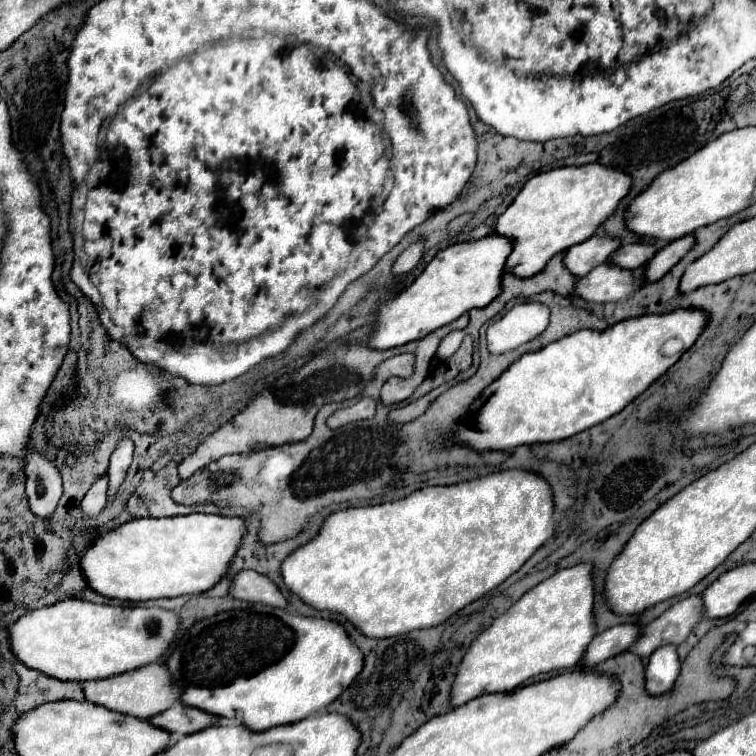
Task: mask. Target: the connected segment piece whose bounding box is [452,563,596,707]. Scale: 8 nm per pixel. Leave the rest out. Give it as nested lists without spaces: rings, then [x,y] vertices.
[[[592,563],[560,569],[522,595],[504,615],[494,619],[494,623],[472,641],[458,667],[452,685],[452,707],[464,705],[484,693],[512,691],[540,673],[576,667],[596,635],[592,569]]]

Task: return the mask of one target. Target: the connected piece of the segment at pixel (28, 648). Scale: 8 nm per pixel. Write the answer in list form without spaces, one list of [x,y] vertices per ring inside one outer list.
[[[64,599],[20,617],[10,627],[10,641],[24,665],[42,669],[42,673],[50,673],[50,677],[62,677],[62,681],[90,681],[154,663],[168,651],[178,629],[180,617],[176,611]]]

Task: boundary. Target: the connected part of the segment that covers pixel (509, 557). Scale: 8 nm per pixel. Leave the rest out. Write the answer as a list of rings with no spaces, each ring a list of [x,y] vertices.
[[[508,469],[508,471],[498,471],[490,473],[486,477],[462,481],[456,485],[446,485],[446,487],[424,487],[414,493],[410,493],[404,499],[398,501],[388,501],[382,505],[368,505],[368,507],[350,507],[338,513],[332,513],[320,533],[306,545],[298,547],[284,563],[282,563],[282,577],[286,587],[298,595],[304,603],[316,607],[316,609],[328,609],[334,613],[346,615],[362,633],[368,637],[392,637],[398,633],[408,633],[410,629],[424,629],[424,627],[436,627],[442,625],[446,619],[450,619],[454,613],[470,605],[472,601],[484,597],[488,591],[496,589],[500,583],[504,583],[512,573],[516,573],[556,531],[556,521],[554,521],[554,497],[552,497],[552,487],[550,483],[526,469]]]

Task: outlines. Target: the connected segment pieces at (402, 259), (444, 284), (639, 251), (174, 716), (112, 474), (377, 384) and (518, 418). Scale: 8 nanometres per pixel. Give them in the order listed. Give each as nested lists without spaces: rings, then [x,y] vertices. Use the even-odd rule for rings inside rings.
[[[422,241],[412,243],[412,245],[396,259],[396,263],[392,265],[392,275],[394,275],[394,277],[400,277],[400,275],[412,271],[412,269],[416,267],[416,263],[420,261],[420,257],[422,257],[422,249],[424,249],[424,243],[422,243]]]
[[[486,235],[478,241],[456,243],[440,251],[410,287],[406,287],[398,297],[380,305],[376,331],[370,335],[368,345],[374,349],[406,345],[426,337],[426,333],[432,333],[438,327],[456,321],[470,309],[478,309],[494,301],[494,297],[500,295],[504,263],[512,247],[514,243],[508,237]]]
[[[630,243],[630,245],[622,245],[618,251],[614,251],[608,261],[616,263],[624,269],[636,269],[640,265],[646,265],[654,257],[656,251],[658,251],[658,247],[652,243]]]
[[[182,703],[170,707],[168,711],[164,711],[160,715],[150,717],[150,723],[164,727],[166,731],[170,731],[172,735],[178,735],[178,737],[206,729],[208,725],[214,725],[218,721],[220,721],[220,717],[206,713],[202,709],[196,709],[196,707],[182,705]]]
[[[122,439],[116,447],[116,451],[110,457],[110,467],[108,467],[108,501],[114,501],[120,485],[126,479],[128,467],[132,463],[132,451],[134,445],[130,443],[130,439]]]
[[[394,355],[390,359],[386,359],[378,367],[374,381],[364,389],[364,395],[374,395],[378,399],[380,397],[378,391],[388,377],[392,377],[392,375],[394,377],[408,377],[412,373],[412,369],[414,369],[414,355]]]
[[[676,309],[662,315],[630,317],[626,321],[610,325],[604,331],[580,329],[546,345],[540,351],[526,353],[522,355],[522,359],[512,363],[490,387],[486,387],[486,393],[482,393],[486,401],[482,403],[474,425],[466,429],[466,433],[462,433],[460,427],[458,439],[466,437],[466,441],[470,441],[470,445],[478,445],[478,449],[506,451],[520,445],[560,441],[584,429],[590,429],[606,421],[608,417],[620,413],[630,401],[642,395],[682,357],[684,351],[688,351],[696,343],[706,325],[708,315],[702,309]]]

